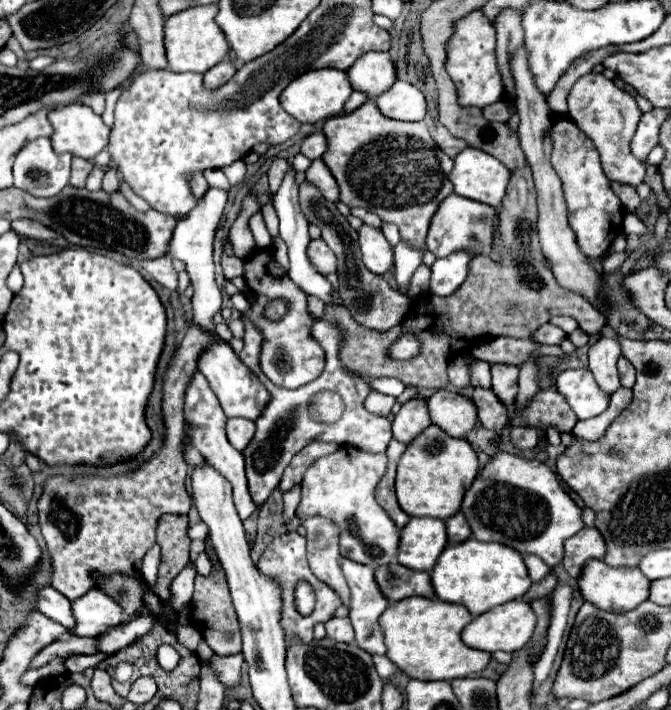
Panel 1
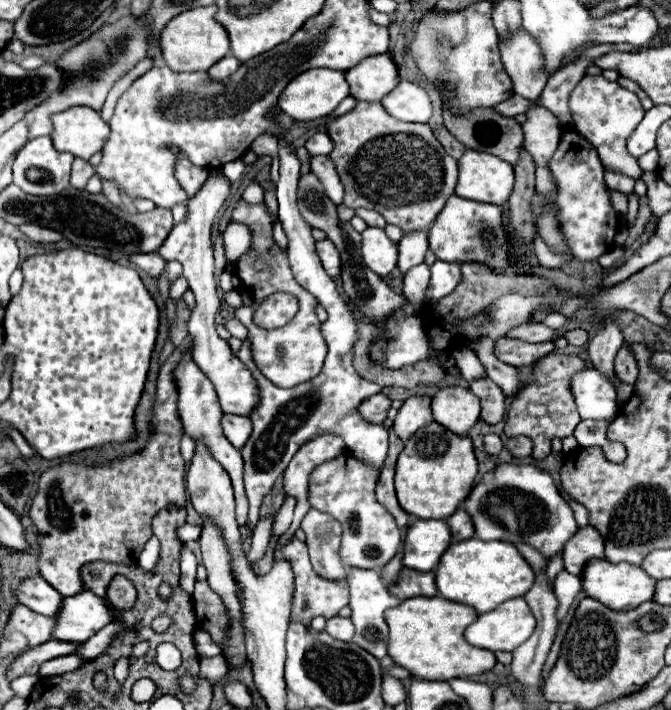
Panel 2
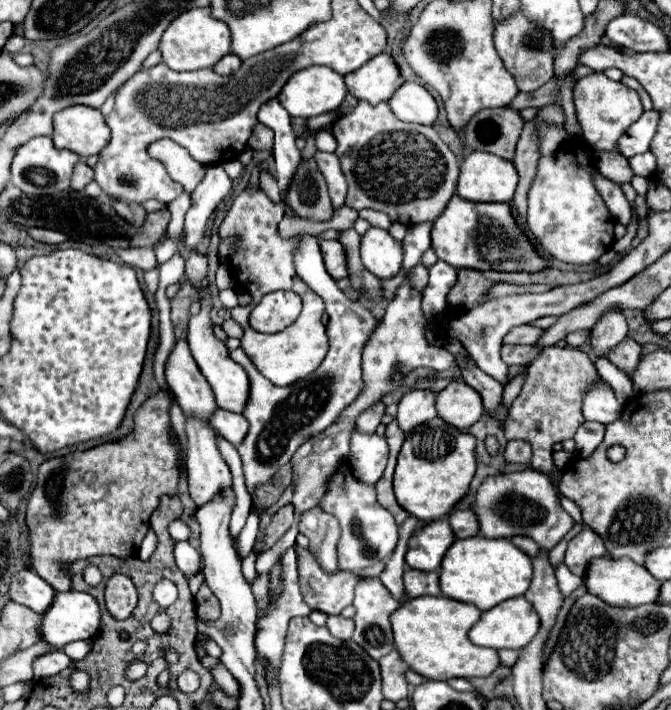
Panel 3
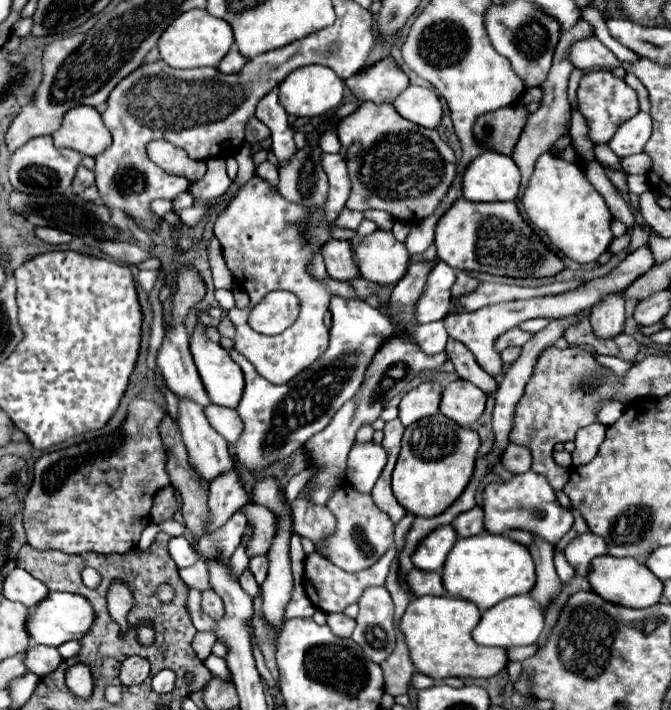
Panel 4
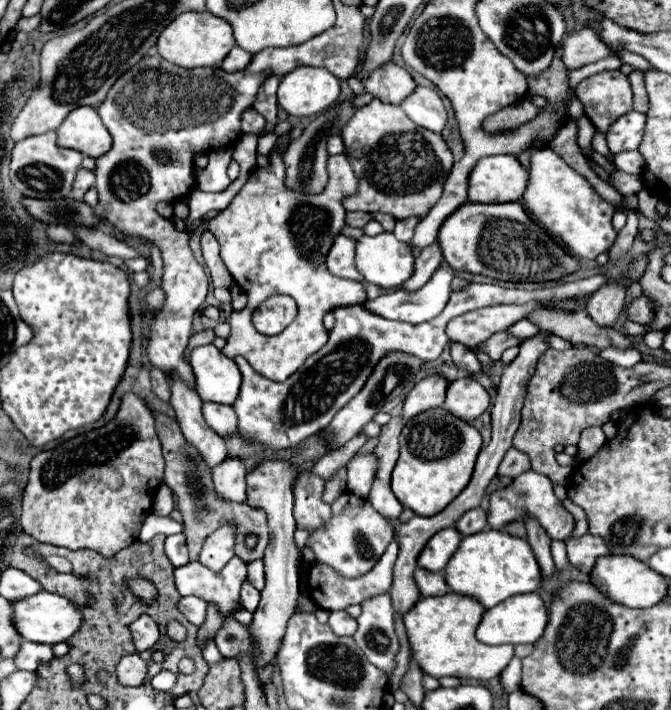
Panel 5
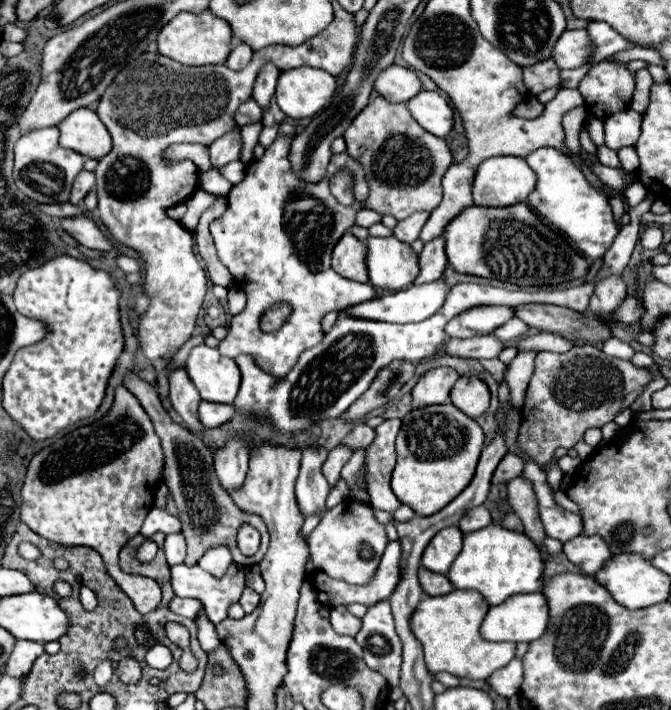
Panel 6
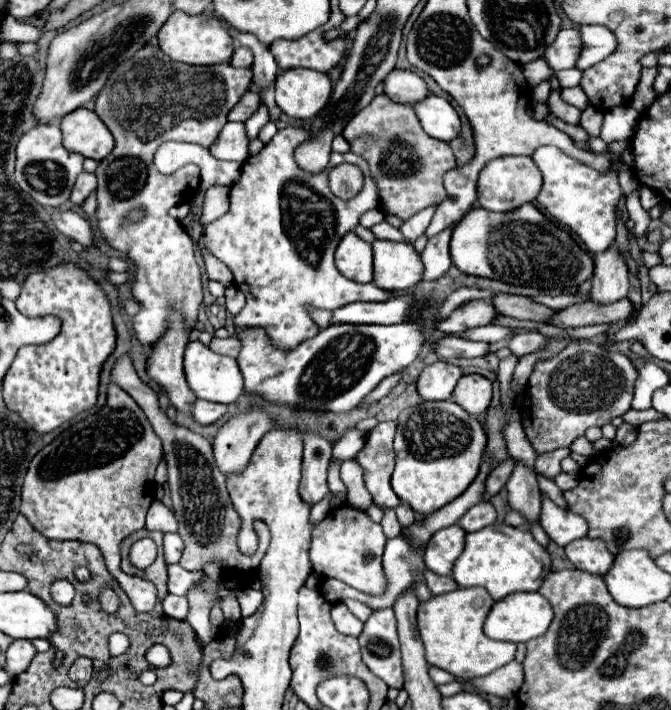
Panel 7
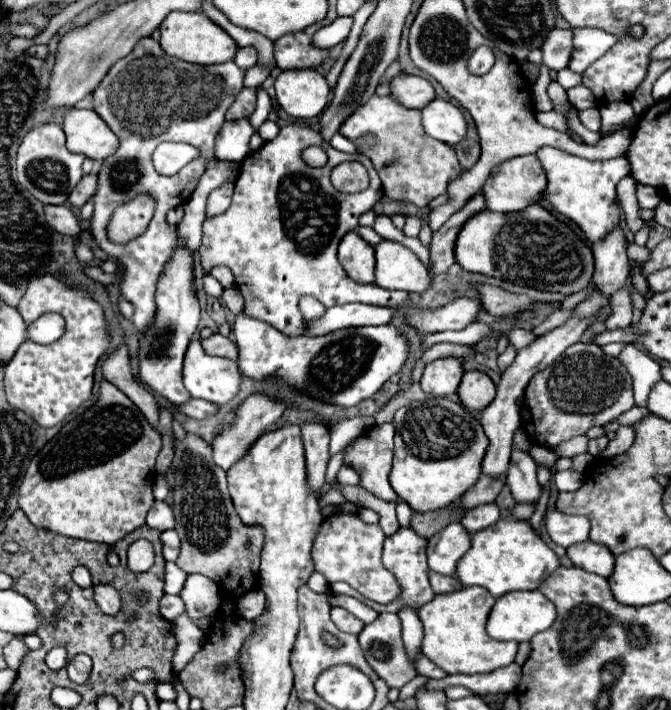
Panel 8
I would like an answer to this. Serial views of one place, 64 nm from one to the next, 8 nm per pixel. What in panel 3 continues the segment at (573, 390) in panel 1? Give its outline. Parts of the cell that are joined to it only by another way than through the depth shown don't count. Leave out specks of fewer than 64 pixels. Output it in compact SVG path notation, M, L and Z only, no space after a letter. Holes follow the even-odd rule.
M596 378L584 392L582 412L586 420L596 420L602 424L610 424L620 416L622 406L618 404L614 390L608 386L606 380Z

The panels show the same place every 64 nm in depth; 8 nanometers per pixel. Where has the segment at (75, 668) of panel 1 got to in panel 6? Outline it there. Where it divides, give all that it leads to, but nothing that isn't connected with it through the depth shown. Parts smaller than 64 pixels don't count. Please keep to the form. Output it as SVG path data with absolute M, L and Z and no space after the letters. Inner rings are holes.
M18 640L12 658L8 658L8 676L26 676L30 672L30 668L34 666L36 658L42 656L46 650L42 644L38 642L24 642Z

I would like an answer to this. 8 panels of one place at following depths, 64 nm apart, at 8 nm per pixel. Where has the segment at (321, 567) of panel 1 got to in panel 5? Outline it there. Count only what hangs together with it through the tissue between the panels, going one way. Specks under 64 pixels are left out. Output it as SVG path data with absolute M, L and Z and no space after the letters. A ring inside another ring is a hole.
M312 462L304 466L304 474L294 488L294 518L298 528L306 528L312 532L320 530L332 518L332 510L328 504L320 500L320 488L324 488L324 480L308 474Z

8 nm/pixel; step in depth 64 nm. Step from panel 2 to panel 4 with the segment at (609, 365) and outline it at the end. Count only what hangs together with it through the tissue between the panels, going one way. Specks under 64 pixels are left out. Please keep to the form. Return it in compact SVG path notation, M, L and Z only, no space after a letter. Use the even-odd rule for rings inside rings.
M618 294L604 296L590 310L590 324L598 340L610 340L624 334L624 300Z

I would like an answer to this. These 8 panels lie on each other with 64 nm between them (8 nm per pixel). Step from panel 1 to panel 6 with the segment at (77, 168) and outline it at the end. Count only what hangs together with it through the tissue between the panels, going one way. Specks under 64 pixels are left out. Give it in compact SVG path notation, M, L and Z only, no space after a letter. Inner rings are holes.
M82 170L76 180L74 180L74 186L72 186L72 194L70 194L70 202L72 204L80 204L84 200L84 196L94 188L96 184L96 178L94 178L94 172L88 172L88 170Z

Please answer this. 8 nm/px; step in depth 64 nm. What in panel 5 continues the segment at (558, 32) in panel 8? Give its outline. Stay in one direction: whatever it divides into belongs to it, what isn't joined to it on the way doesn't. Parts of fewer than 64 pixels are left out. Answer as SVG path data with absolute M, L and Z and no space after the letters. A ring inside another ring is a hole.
M584 28L584 32L564 38L562 46L564 46L564 64L568 64L570 70L598 62L612 54L612 50L596 36L596 32L592 32L592 28Z

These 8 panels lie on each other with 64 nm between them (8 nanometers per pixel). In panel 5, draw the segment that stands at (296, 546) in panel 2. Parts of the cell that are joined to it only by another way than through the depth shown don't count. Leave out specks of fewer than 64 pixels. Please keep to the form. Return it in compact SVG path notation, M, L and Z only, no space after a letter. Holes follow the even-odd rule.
M390 542L386 552L382 554L380 562L370 572L366 572L364 576L358 576L358 578L346 578L346 576L338 574L332 566L322 564L322 562L314 562L310 566L310 574L308 574L308 578L310 578L308 594L316 606L332 612L332 610L346 610L350 604L360 604L362 600L366 600L372 594L388 592L392 586L392 566L396 562L396 556L398 556L398 544Z

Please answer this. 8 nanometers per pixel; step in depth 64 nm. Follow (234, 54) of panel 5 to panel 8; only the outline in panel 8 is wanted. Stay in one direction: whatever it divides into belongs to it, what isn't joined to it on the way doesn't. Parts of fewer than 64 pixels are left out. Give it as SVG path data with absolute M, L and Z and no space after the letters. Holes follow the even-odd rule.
M238 48L238 52L236 52L236 56L234 56L234 62L240 66L240 68L244 68L244 70L248 70L248 68L252 68L254 64L256 64L256 50L254 48Z

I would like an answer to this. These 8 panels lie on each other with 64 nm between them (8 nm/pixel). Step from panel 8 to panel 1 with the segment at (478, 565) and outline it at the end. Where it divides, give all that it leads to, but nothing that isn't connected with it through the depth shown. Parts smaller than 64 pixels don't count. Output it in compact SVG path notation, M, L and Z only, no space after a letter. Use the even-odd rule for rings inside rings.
M474 538L454 546L448 544L442 550L430 576L434 592L440 600L462 604L468 608L472 616L480 616L498 604L522 598L532 584L528 580L522 556L518 552L512 552L512 548L504 544L480 542Z

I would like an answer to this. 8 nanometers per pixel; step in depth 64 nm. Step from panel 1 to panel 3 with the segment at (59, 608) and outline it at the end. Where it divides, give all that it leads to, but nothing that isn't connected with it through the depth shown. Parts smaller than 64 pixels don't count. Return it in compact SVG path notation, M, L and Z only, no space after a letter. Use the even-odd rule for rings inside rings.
M24 570L12 576L10 598L18 604L28 606L38 614L44 614L52 606L54 596L56 596L56 590L32 570Z

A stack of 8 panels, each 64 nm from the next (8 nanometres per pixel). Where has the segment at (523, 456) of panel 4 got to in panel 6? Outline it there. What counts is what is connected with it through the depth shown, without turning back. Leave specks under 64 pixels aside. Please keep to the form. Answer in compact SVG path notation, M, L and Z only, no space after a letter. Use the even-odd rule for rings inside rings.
M508 452L508 454L502 458L502 462L498 464L492 482L494 482L494 484L498 484L498 482L510 482L512 478L518 478L518 476L522 474L522 470L524 470L524 460L522 460L518 454Z

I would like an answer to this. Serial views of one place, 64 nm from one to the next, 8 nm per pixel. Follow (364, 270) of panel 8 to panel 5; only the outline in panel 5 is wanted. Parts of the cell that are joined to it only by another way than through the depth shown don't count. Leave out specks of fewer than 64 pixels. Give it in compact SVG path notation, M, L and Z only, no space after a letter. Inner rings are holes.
M336 236L332 248L326 256L326 266L338 278L360 282L362 276L360 276L360 272L356 270L356 264L354 264L354 248L356 248L356 242L352 238Z

